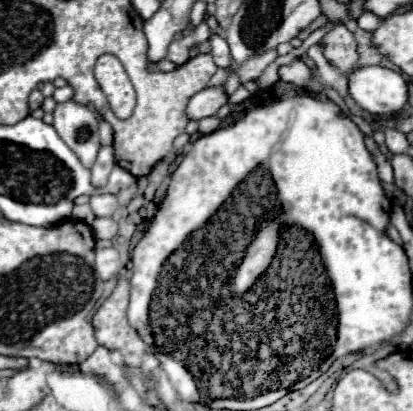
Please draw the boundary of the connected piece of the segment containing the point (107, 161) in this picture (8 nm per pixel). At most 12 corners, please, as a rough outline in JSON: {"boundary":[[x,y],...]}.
{"boundary":[[104,146],[92,166],[92,184],[106,186],[114,168],[114,150]]}

